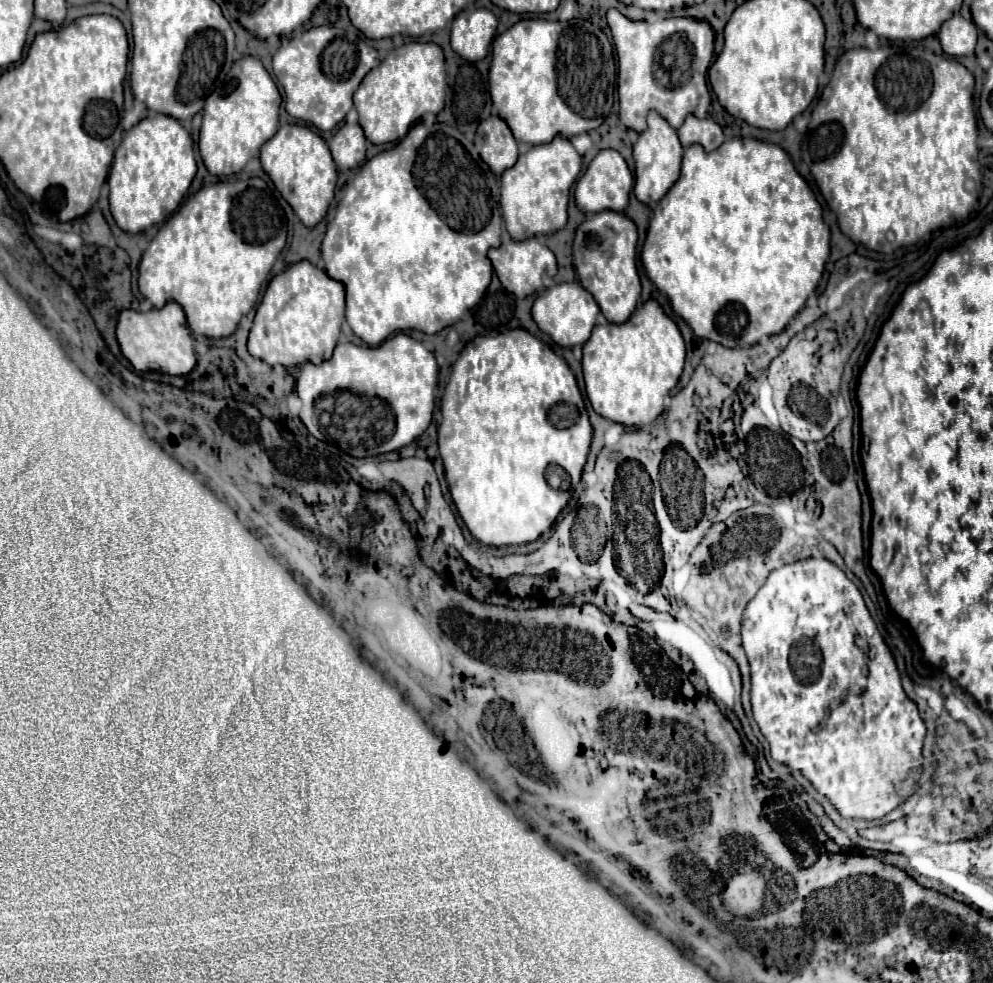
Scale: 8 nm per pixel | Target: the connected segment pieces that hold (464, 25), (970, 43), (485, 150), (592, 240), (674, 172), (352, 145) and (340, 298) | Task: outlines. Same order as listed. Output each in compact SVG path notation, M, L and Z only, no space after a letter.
M465 8L461 10L451 26L451 46L453 50L469 60L483 60L495 38L497 18L487 8Z
M953 14L943 22L937 36L945 54L971 56L977 44L977 26L971 20L965 20L961 14Z
M489 116L479 124L474 144L483 158L483 168L491 168L497 176L517 162L517 140L499 116Z
M603 210L587 214L585 222L579 224L573 238L573 262L579 274L579 282L597 298L603 316L613 324L623 324L635 310L641 284L635 266L637 254L637 226L623 212Z
M655 110L649 112L647 116L647 130L643 130L639 134L637 144L633 146L633 158L635 158L635 196L639 202L643 204L651 204L651 202L659 202L669 188L673 186L673 182L677 182L679 178L679 170L681 170L681 158L683 158L683 146L677 138L675 128L671 128L667 124L667 120L663 116L659 116Z
M343 124L329 140L333 160L339 170L349 170L365 160L365 134L359 124Z
M307 260L291 264L285 272L277 274L257 308L247 348L251 356L265 360L267 364L295 366L301 362L321 364L331 358L341 324L345 320L345 286L331 278L325 270L313 266Z

